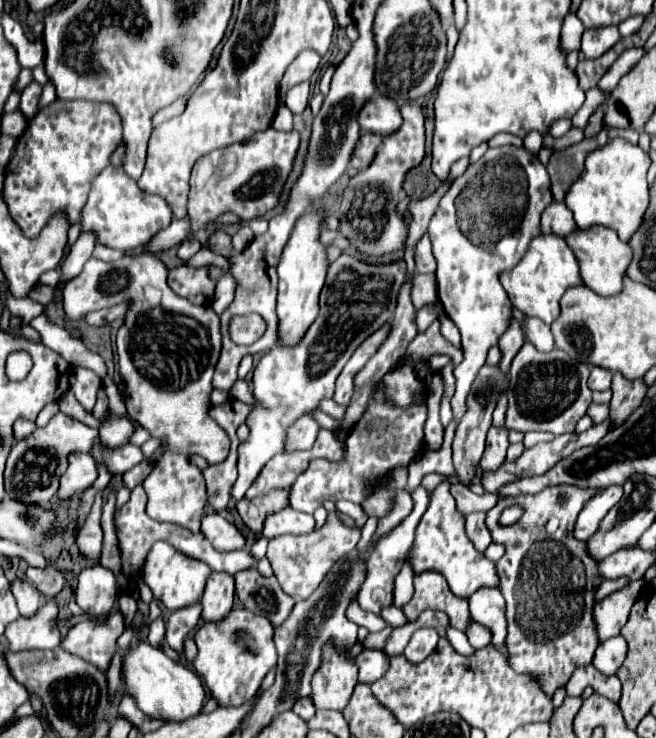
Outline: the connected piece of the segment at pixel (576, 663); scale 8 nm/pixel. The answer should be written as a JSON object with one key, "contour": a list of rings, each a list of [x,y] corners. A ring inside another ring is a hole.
{"contour":[[[556,484],[546,486],[538,494],[524,496],[508,496],[500,498],[498,504],[488,512],[486,526],[492,534],[494,542],[506,546],[506,554],[496,562],[496,572],[500,578],[500,590],[506,598],[506,620],[508,620],[508,636],[506,636],[506,658],[508,664],[516,672],[534,672],[536,676],[546,676],[546,692],[550,696],[568,682],[572,672],[580,666],[592,662],[592,656],[598,648],[598,634],[594,626],[594,592],[602,584],[602,576],[598,574],[598,560],[588,554],[588,546],[582,540],[574,538],[574,522],[584,504],[596,496],[600,490],[596,488],[580,488],[572,484]],[[566,496],[564,504],[558,504],[558,498]],[[518,504],[524,508],[524,516],[510,526],[500,524],[500,514],[504,508]]]}

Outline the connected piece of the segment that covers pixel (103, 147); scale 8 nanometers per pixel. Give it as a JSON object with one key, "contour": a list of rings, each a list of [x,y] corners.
{"contour":[[[56,98],[50,106],[42,108],[18,138],[2,188],[8,212],[22,234],[38,238],[48,220],[58,212],[66,214],[70,226],[76,224],[92,180],[110,166],[110,158],[120,142],[122,120],[112,104]]]}

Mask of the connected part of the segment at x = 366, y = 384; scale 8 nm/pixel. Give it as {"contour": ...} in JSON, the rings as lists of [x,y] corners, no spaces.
{"contour":[[[414,274],[402,284],[402,290],[400,290],[400,294],[398,294],[398,306],[396,306],[394,318],[390,320],[390,336],[386,338],[386,344],[382,344],[382,348],[374,354],[374,358],[372,358],[372,360],[358,372],[358,376],[356,376],[356,392],[354,392],[354,396],[352,396],[352,402],[348,404],[346,416],[340,420],[344,426],[352,426],[352,424],[358,422],[358,418],[362,418],[362,414],[364,414],[364,410],[366,410],[366,406],[368,406],[370,394],[372,394],[374,388],[378,386],[378,380],[380,380],[386,372],[390,372],[394,366],[398,366],[398,364],[402,362],[408,344],[410,344],[410,342],[416,338],[416,334],[418,334],[418,326],[416,326],[416,308],[414,308],[412,298],[410,298],[412,278],[414,278]]]}

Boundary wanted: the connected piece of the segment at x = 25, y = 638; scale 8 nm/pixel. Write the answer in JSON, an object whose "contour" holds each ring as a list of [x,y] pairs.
{"contour":[[[44,604],[40,612],[32,618],[20,616],[18,620],[6,626],[6,640],[10,642],[10,651],[54,650],[60,646],[60,628],[58,628],[58,608],[54,604]]]}

